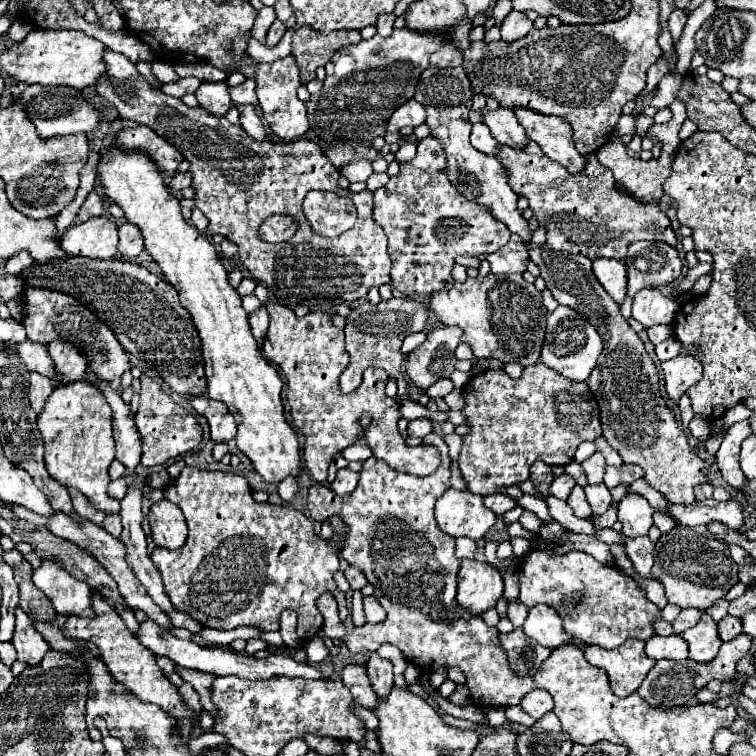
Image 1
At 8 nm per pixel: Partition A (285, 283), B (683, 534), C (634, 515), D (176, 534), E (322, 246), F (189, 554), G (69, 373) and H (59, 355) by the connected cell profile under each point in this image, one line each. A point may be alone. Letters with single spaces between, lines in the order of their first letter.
A E
B
C
D
F
G H

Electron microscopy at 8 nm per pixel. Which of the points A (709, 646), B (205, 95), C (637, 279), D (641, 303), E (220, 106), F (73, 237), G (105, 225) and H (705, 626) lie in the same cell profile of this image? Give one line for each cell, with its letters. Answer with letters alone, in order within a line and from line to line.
A H
B E
C
D
F G

